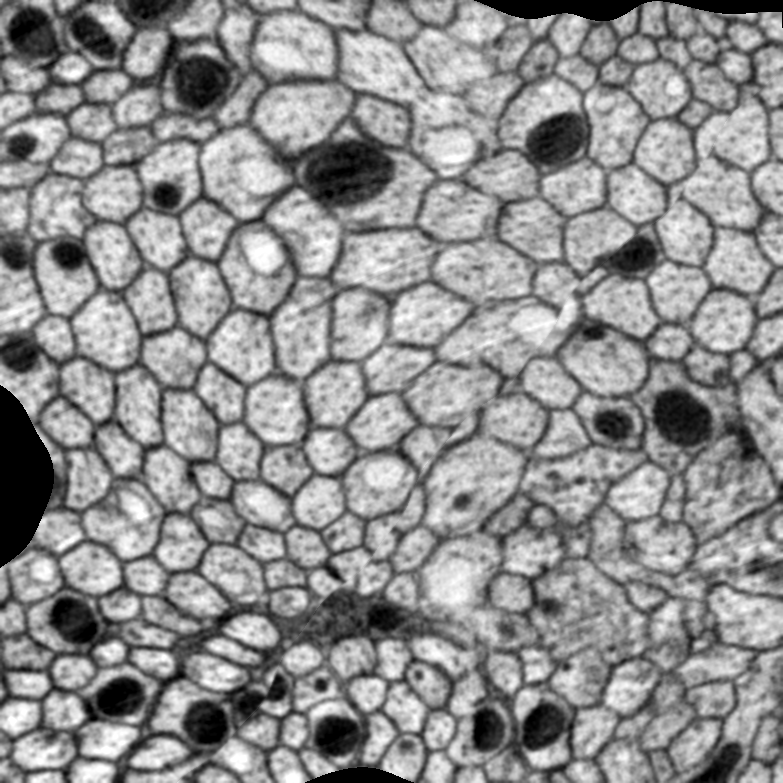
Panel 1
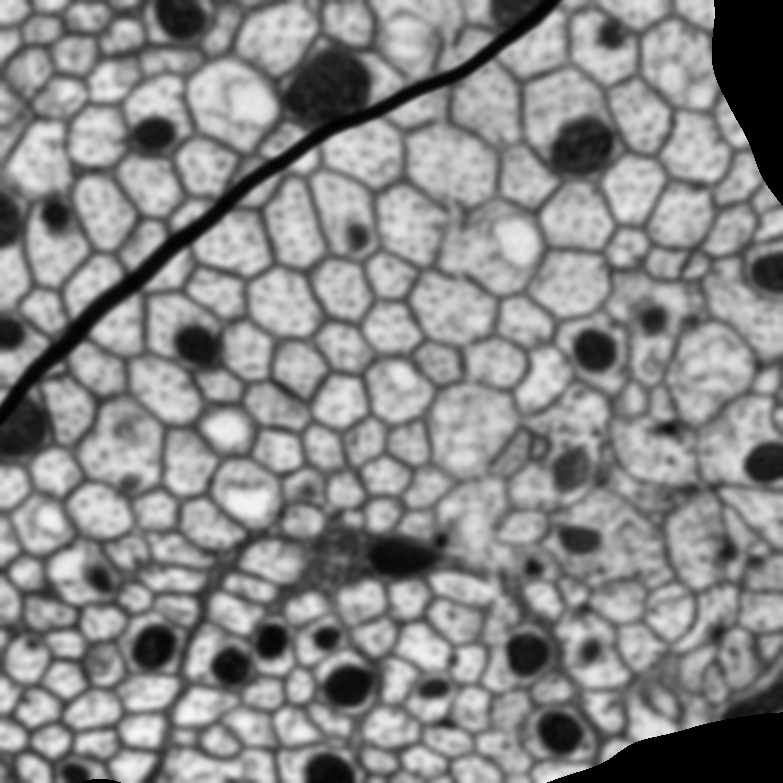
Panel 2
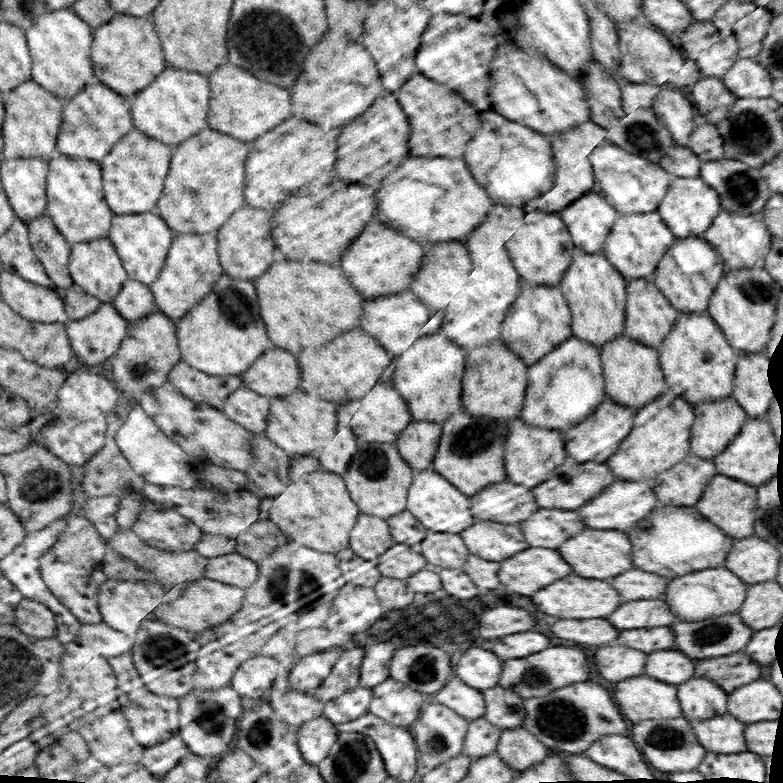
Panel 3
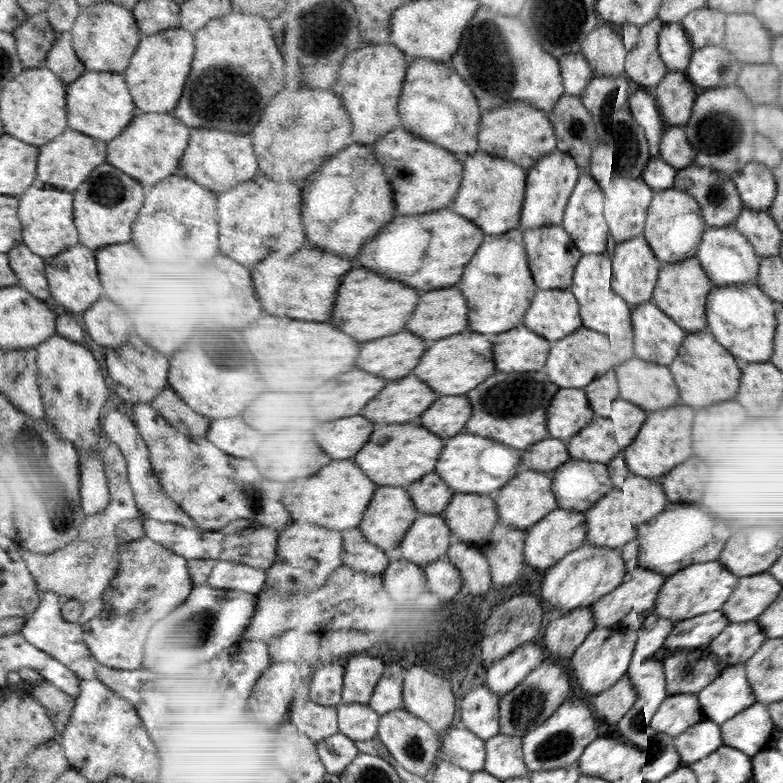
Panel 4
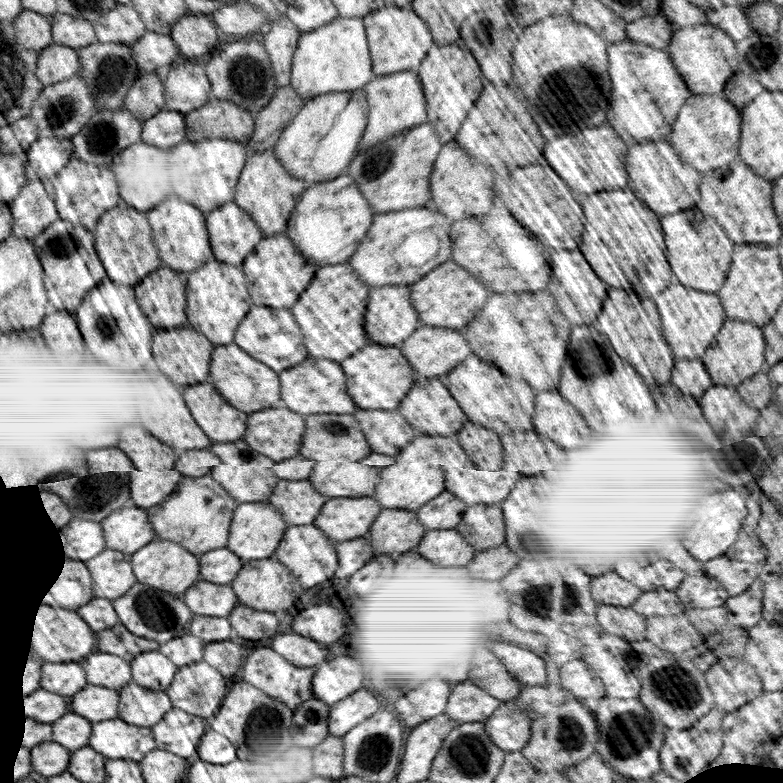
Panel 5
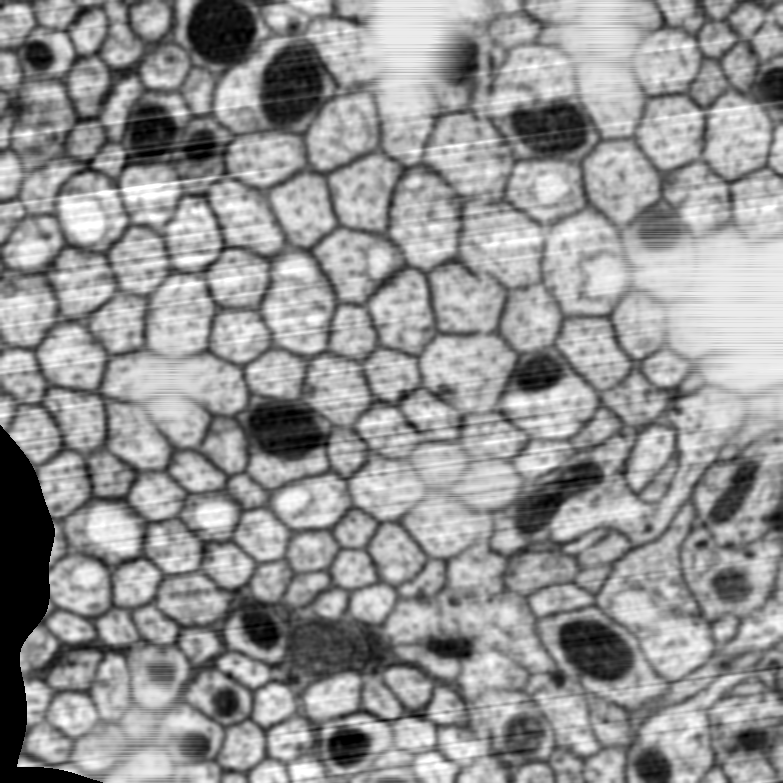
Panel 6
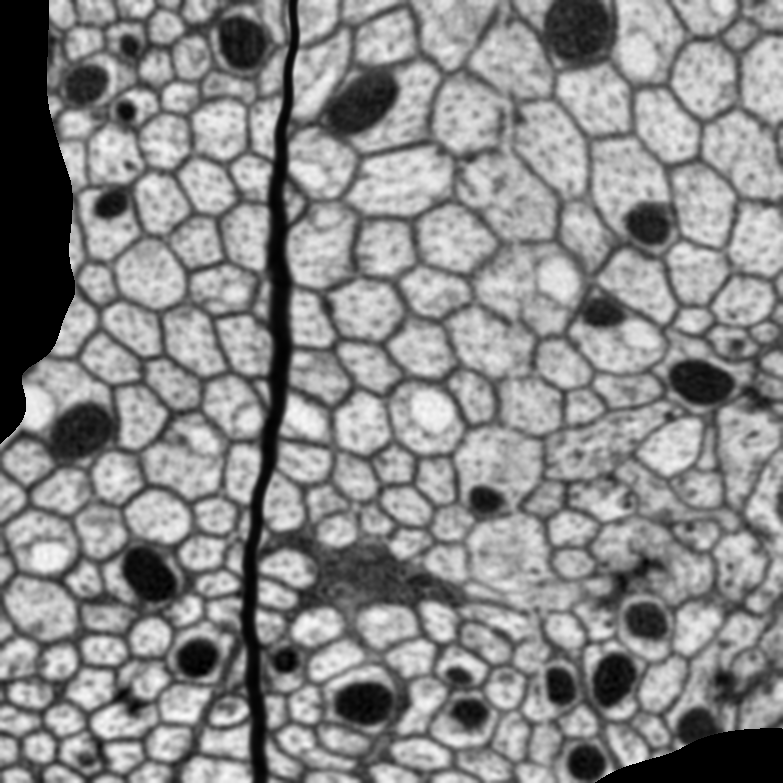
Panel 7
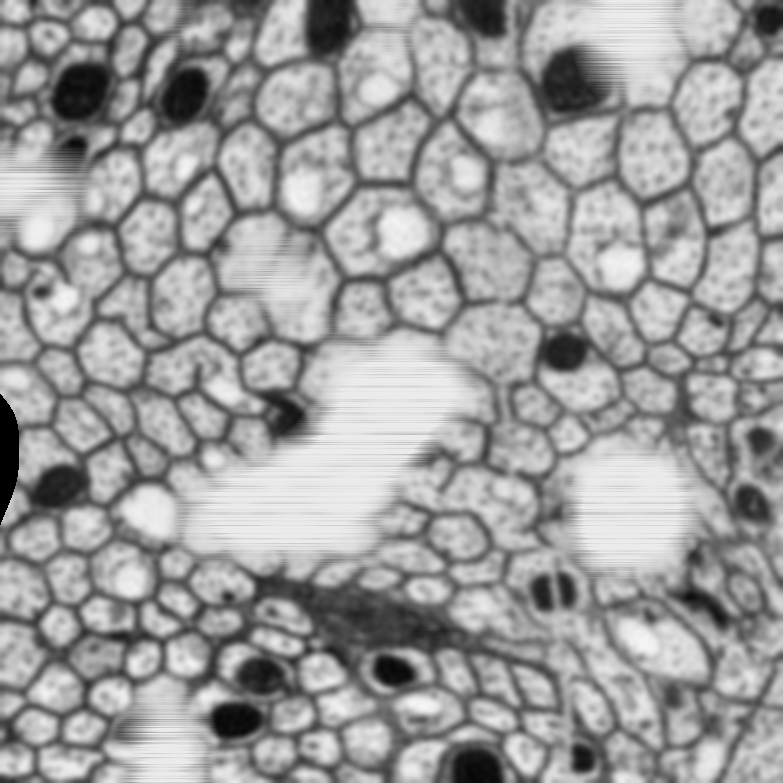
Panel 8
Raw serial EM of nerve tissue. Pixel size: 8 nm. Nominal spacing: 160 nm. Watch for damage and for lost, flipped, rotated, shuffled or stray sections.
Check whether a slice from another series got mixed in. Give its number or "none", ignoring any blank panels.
none

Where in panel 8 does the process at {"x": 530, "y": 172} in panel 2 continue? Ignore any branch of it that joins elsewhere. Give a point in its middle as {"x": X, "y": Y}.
{"x": 559, "y": 292}

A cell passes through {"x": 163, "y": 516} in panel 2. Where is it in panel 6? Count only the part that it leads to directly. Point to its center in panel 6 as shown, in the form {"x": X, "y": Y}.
{"x": 134, "y": 584}

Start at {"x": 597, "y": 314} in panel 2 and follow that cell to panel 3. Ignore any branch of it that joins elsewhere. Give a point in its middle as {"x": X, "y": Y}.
{"x": 210, "y": 391}

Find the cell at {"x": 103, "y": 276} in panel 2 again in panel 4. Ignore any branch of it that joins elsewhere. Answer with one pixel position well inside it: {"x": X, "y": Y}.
{"x": 707, "y": 371}

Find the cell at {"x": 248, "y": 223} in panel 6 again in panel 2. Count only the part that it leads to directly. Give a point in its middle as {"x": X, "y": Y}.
{"x": 226, "y": 99}

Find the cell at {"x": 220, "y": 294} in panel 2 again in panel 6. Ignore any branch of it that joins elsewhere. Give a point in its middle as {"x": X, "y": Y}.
{"x": 217, "y": 386}

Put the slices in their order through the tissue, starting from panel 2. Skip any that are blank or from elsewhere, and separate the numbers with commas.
2, 1, 7, 5, 3, 8, 4, 6

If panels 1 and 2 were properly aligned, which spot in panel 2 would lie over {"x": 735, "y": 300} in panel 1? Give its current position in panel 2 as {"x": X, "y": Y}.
{"x": 691, "y": 195}

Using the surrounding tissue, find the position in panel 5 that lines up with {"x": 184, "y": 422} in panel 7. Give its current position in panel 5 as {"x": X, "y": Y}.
{"x": 196, "y": 480}

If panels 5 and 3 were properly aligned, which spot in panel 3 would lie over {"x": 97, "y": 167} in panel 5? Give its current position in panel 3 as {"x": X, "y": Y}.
{"x": 730, "y": 206}

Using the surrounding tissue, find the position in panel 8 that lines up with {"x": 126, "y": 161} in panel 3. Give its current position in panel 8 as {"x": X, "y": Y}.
{"x": 688, "y": 225}

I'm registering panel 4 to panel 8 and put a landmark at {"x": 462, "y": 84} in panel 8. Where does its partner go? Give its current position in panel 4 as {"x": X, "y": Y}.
{"x": 340, "y": 102}

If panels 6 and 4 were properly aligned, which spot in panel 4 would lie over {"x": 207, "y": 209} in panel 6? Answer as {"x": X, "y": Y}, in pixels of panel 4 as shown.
{"x": 578, "y": 196}

